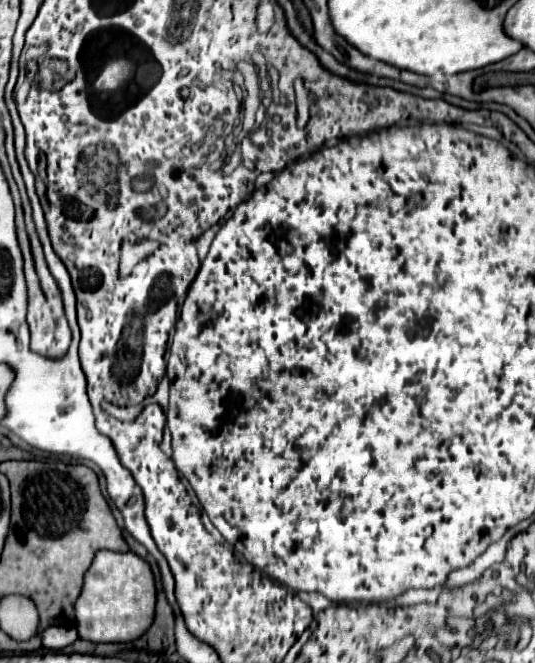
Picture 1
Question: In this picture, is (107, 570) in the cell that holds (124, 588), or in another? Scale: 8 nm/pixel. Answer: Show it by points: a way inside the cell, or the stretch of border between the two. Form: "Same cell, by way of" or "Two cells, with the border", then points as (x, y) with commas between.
Same cell, by way of (123, 578)

